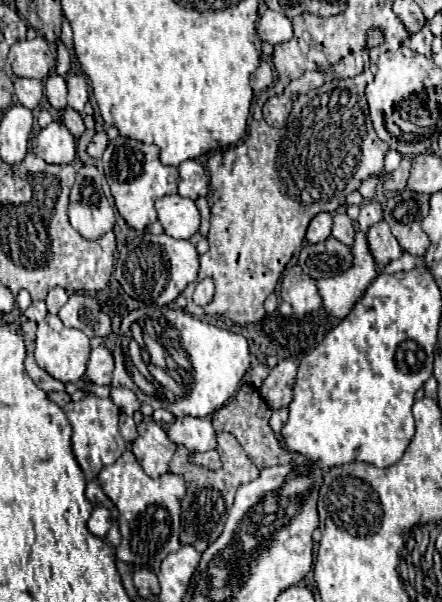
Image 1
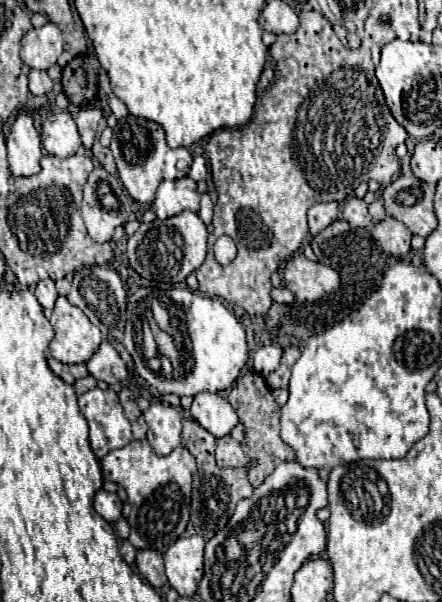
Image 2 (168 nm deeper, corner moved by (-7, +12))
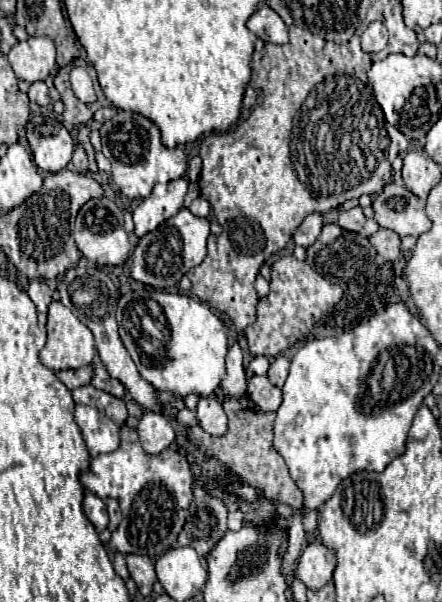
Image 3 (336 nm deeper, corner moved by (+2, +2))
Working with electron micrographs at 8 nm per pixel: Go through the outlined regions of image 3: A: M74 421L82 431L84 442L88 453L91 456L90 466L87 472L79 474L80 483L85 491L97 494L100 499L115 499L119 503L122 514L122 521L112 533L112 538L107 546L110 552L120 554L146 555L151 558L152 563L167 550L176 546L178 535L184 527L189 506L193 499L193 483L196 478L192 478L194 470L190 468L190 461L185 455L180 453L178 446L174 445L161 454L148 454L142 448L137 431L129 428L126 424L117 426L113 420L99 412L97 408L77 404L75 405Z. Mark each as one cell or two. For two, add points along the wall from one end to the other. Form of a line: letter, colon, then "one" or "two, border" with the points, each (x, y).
A: two, border (119, 427), (119, 444), (117, 447), (112, 451), (100, 453), (91, 458)

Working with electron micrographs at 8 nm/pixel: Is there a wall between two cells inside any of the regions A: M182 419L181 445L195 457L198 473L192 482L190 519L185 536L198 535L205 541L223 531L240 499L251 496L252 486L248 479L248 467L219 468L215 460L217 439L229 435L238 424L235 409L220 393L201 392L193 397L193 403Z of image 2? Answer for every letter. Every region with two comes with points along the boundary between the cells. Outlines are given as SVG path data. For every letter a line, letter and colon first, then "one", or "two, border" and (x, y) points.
A: two, border (188, 415), (203, 427), (218, 438)

